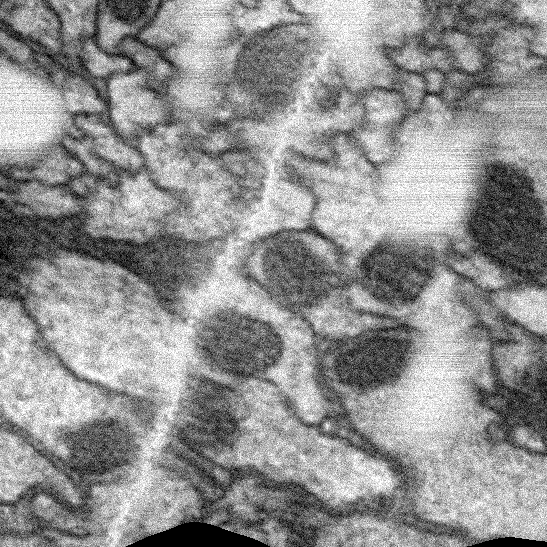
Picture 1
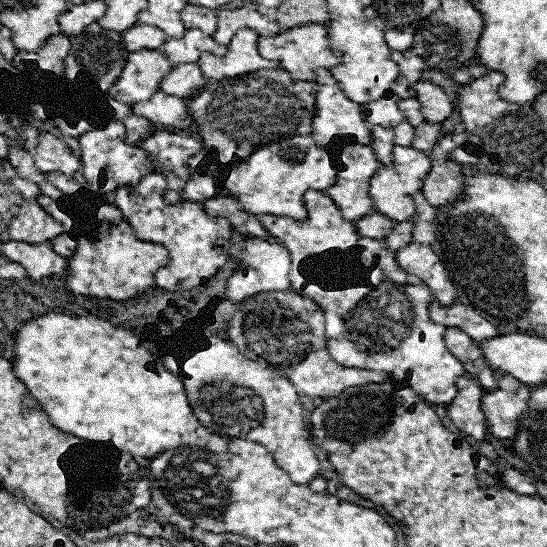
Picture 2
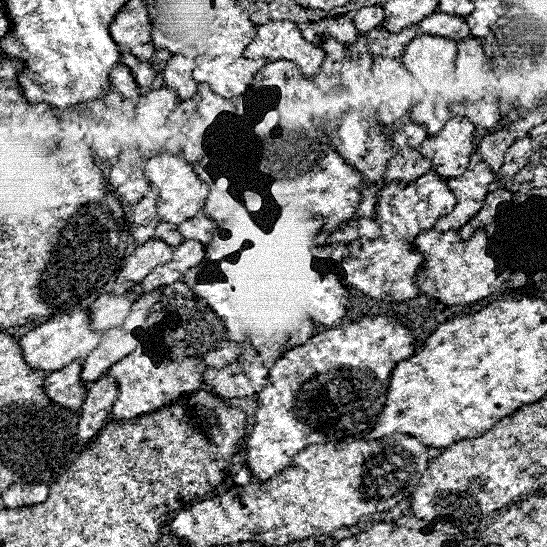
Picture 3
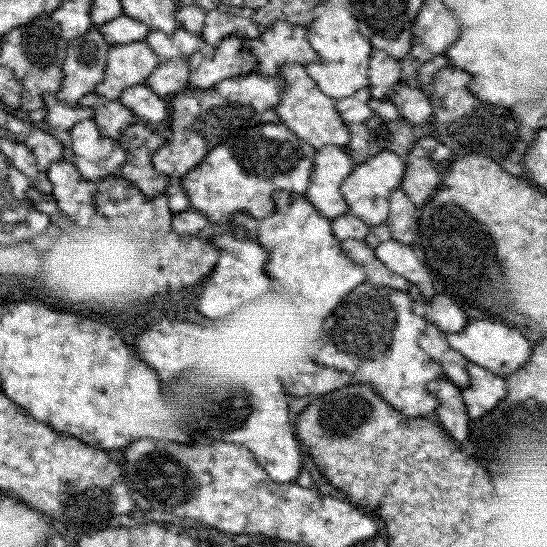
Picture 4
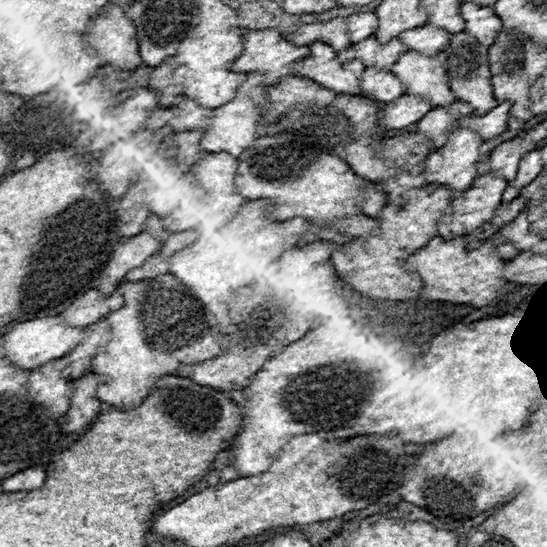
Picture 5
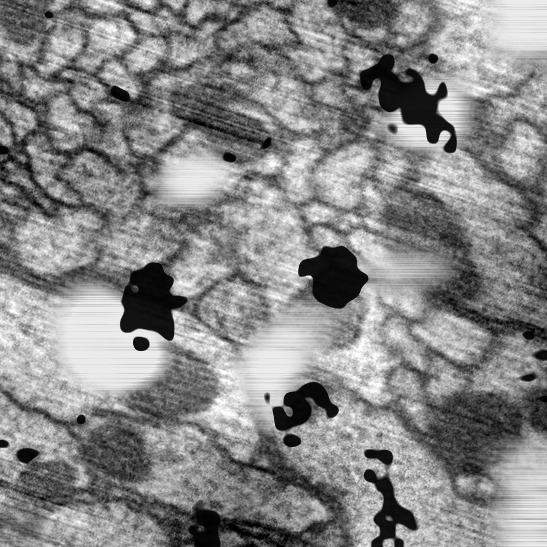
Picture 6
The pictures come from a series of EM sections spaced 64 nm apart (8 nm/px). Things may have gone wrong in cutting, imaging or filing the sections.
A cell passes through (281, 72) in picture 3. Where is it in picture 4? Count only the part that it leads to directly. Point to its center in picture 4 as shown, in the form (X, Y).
(310, 114)

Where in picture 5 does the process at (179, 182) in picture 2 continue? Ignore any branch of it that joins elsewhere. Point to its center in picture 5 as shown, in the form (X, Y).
(410, 175)

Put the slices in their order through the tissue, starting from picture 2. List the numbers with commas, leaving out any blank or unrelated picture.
2, 1, 5, 4, 6, 3

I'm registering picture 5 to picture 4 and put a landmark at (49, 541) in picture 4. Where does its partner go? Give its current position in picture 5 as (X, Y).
(489, 534)

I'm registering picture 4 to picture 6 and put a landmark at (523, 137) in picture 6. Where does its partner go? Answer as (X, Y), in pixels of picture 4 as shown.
(545, 142)

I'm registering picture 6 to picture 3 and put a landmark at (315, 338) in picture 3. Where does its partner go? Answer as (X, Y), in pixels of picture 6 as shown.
(191, 317)

